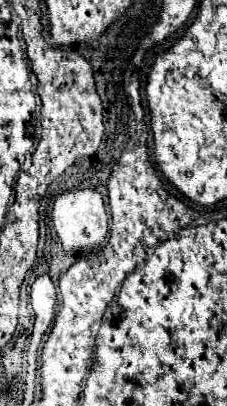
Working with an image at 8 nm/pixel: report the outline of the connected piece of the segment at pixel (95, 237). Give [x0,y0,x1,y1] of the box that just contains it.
[53,188,109,250]

